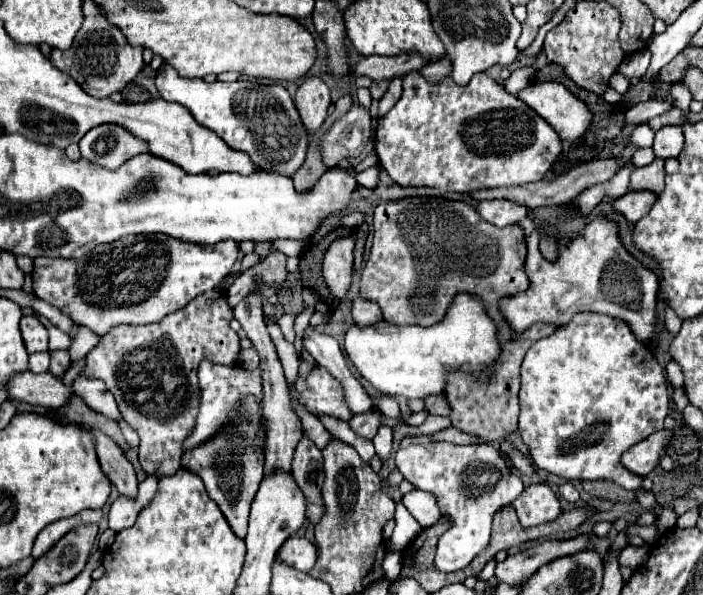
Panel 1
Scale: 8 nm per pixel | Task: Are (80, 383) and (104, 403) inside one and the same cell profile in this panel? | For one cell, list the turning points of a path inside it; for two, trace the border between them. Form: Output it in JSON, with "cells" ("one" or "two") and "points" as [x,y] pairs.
{"cells":"one","points":[[90,394]]}

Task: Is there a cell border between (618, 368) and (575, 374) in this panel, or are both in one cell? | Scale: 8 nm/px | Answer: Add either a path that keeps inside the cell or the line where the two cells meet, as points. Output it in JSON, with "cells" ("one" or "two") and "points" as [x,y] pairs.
{"cells":"one","points":[[604,365]]}

